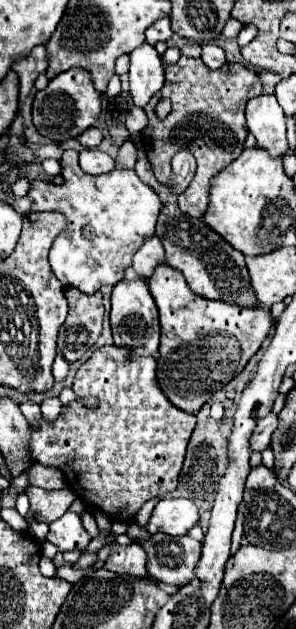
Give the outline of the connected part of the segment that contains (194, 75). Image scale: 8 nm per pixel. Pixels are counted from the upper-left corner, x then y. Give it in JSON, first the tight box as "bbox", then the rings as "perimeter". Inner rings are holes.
{"bbox":[142,57,262,217],"perimeter":[[[180,57],[176,63],[164,63],[164,69],[164,87],[144,107],[148,115],[148,125],[142,131],[142,145],[160,183],[168,183],[168,177],[172,173],[170,159],[174,157],[176,149],[188,147],[194,153],[198,169],[192,185],[188,185],[188,189],[178,195],[178,205],[186,215],[202,217],[208,207],[210,179],[218,175],[226,165],[230,165],[244,149],[244,141],[248,135],[244,107],[248,99],[262,95],[262,83],[256,71],[242,63],[226,63],[224,67],[210,71],[202,63],[202,59]],[[162,97],[172,99],[172,113],[164,121],[160,121],[156,113],[152,113],[156,101],[160,101]]]}

